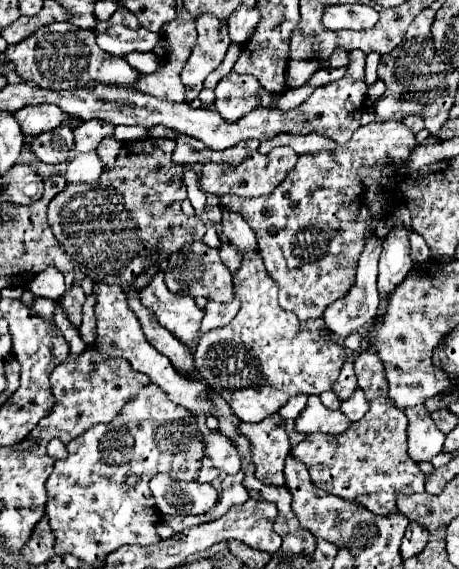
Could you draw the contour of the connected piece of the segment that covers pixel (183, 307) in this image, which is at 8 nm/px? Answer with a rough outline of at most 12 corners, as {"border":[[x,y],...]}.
{"border":[[164,272],[140,294],[182,344],[194,346],[204,310],[172,294]]}

